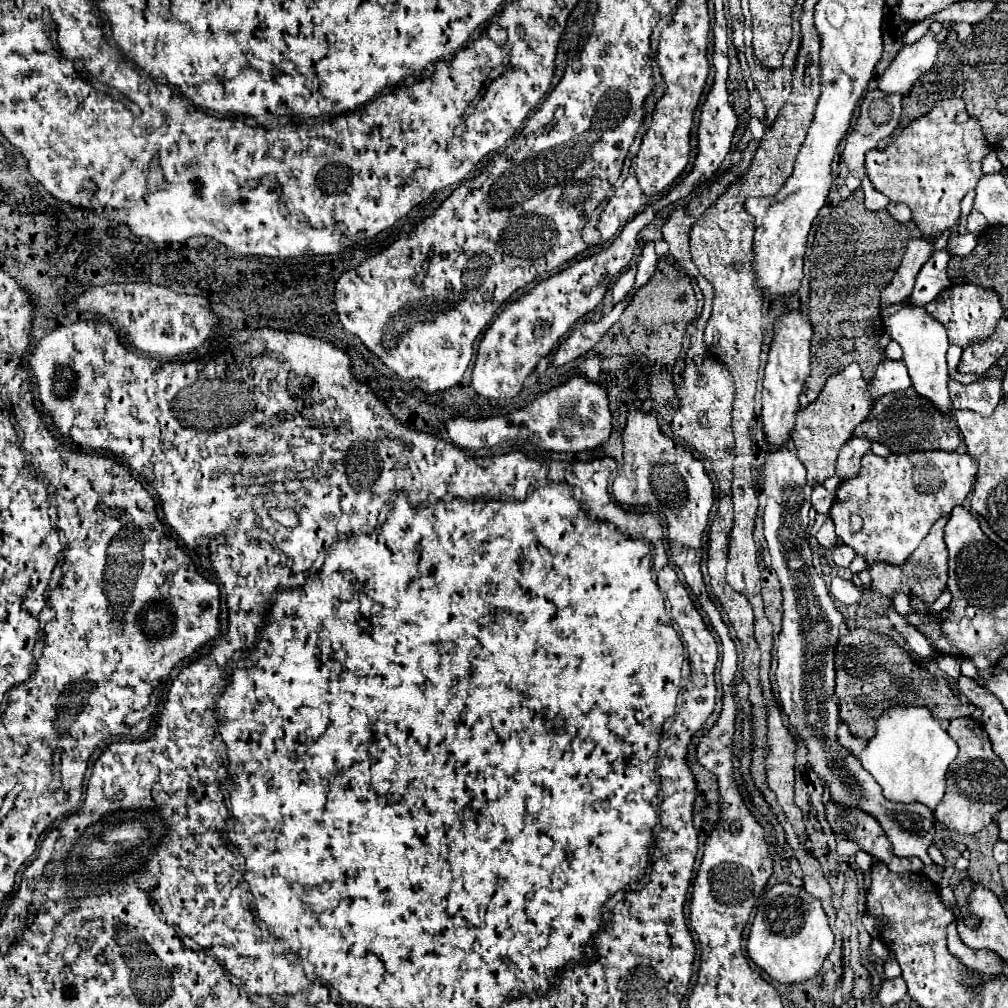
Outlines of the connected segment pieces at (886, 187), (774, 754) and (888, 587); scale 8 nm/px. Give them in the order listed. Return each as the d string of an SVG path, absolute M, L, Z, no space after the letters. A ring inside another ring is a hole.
M962 98L940 100L926 116L912 120L884 150L870 150L866 154L866 174L874 188L890 198L892 204L906 204L912 210L912 222L918 226L922 236L938 238L948 228L954 228L960 218L960 202L962 198L976 188L978 178L982 176L980 160L990 152L986 138L982 136L982 128L976 120L968 120L966 124L956 124L954 116L964 110Z
M760 670L760 684L762 684L762 694L764 694L764 704L766 704L766 710L768 710L768 754L766 754L766 782L768 782L768 788L776 794L776 800L778 804L782 806L784 814L788 816L790 824L794 826L796 834L800 838L806 836L804 832L804 822L802 822L802 814L800 810L794 806L794 750L796 750L796 744L794 744L794 738L790 738L790 732L784 728L782 724L782 716L780 716L780 708L774 700L774 694L770 690L770 670Z
M948 516L940 518L930 534L922 540L922 544L912 552L912 556L900 566L888 566L888 562L874 562L870 566L872 586L886 598L892 600L896 592L906 592L910 598L920 598L928 608L936 602L936 598L948 586L948 548L944 544L944 526L948 524Z

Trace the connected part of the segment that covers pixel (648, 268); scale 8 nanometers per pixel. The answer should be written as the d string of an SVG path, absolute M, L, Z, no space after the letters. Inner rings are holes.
M648 242L642 250L642 258L638 262L638 274L636 274L636 284L634 288L640 288L646 284L656 270L656 252L654 252L654 242Z

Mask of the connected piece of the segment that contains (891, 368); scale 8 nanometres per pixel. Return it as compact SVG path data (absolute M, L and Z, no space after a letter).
M892 360L880 362L876 374L872 376L872 380L868 380L868 390L876 394L876 398L888 392L906 390L908 386L910 386L910 376L904 362L892 362Z

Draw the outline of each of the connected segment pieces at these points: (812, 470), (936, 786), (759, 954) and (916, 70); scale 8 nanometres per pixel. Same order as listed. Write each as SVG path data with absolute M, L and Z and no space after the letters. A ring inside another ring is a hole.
M852 362L838 376L828 378L820 396L796 414L796 426L792 430L792 442L796 446L798 458L808 470L808 484L822 484L826 478L834 476L834 466L842 444L852 436L852 430L868 416L872 408L872 396L866 392L866 380L860 374L860 366Z
M890 706L876 718L876 734L860 752L862 766L882 786L884 796L892 802L922 802L930 810L944 796L944 776L958 754L956 742L922 706Z
M774 884L762 894L750 926L748 956L770 978L782 984L792 984L816 976L832 946L834 934L818 898L804 888L794 888L792 884Z
M930 32L918 42L904 46L886 68L884 76L878 80L878 88L884 94L906 94L916 78L932 68L936 52L938 44L934 40L934 34Z

